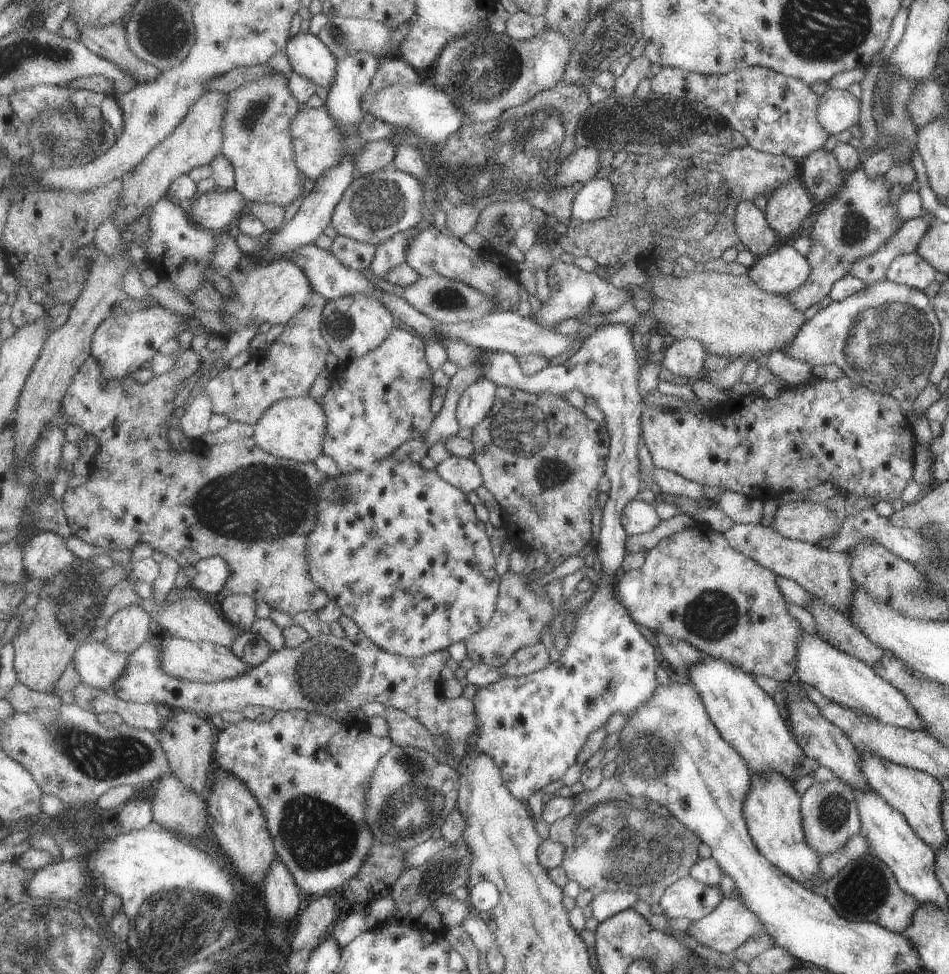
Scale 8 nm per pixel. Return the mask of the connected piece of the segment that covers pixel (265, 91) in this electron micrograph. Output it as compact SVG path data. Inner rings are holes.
M282 74L268 75L229 93L228 112L223 126L225 141L222 154L228 155L234 163L237 170L236 189L245 194L249 201L288 208L296 199L308 196L308 192L304 191L304 185L300 181L302 171L297 163L297 150L292 132L293 122L304 108L306 106L298 102L294 96L290 79L286 79Z

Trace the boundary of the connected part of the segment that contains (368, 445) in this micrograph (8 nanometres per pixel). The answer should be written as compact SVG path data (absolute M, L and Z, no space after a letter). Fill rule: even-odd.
M398 325L381 347L365 357L341 364L332 374L331 387L318 400L329 416L325 455L336 460L342 472L352 474L383 458L392 457L406 442L422 438L429 432L437 416L432 412L436 390L432 376L435 370L430 364L427 349L428 340L424 336Z

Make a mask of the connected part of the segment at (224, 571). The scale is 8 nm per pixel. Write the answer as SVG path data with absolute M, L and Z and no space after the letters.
M216 555L196 564L199 573L191 583L199 591L216 594L221 598L230 576L232 576L231 564L220 555Z

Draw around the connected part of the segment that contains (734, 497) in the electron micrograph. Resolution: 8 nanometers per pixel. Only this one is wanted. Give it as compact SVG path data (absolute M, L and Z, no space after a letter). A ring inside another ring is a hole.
M724 489L716 500L734 523L760 523L764 511L762 501L745 499L743 495L728 489Z

